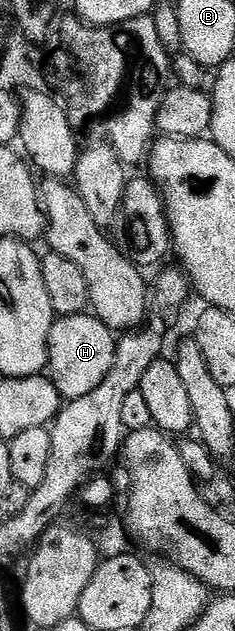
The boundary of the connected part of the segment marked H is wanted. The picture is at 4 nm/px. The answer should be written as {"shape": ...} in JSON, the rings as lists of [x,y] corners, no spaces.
{"shape":[[[91,313],[66,314],[57,317],[50,328],[48,341],[47,377],[51,378],[54,388],[58,388],[61,399],[71,400],[94,392],[106,372],[114,365],[118,338],[113,330]]]}

